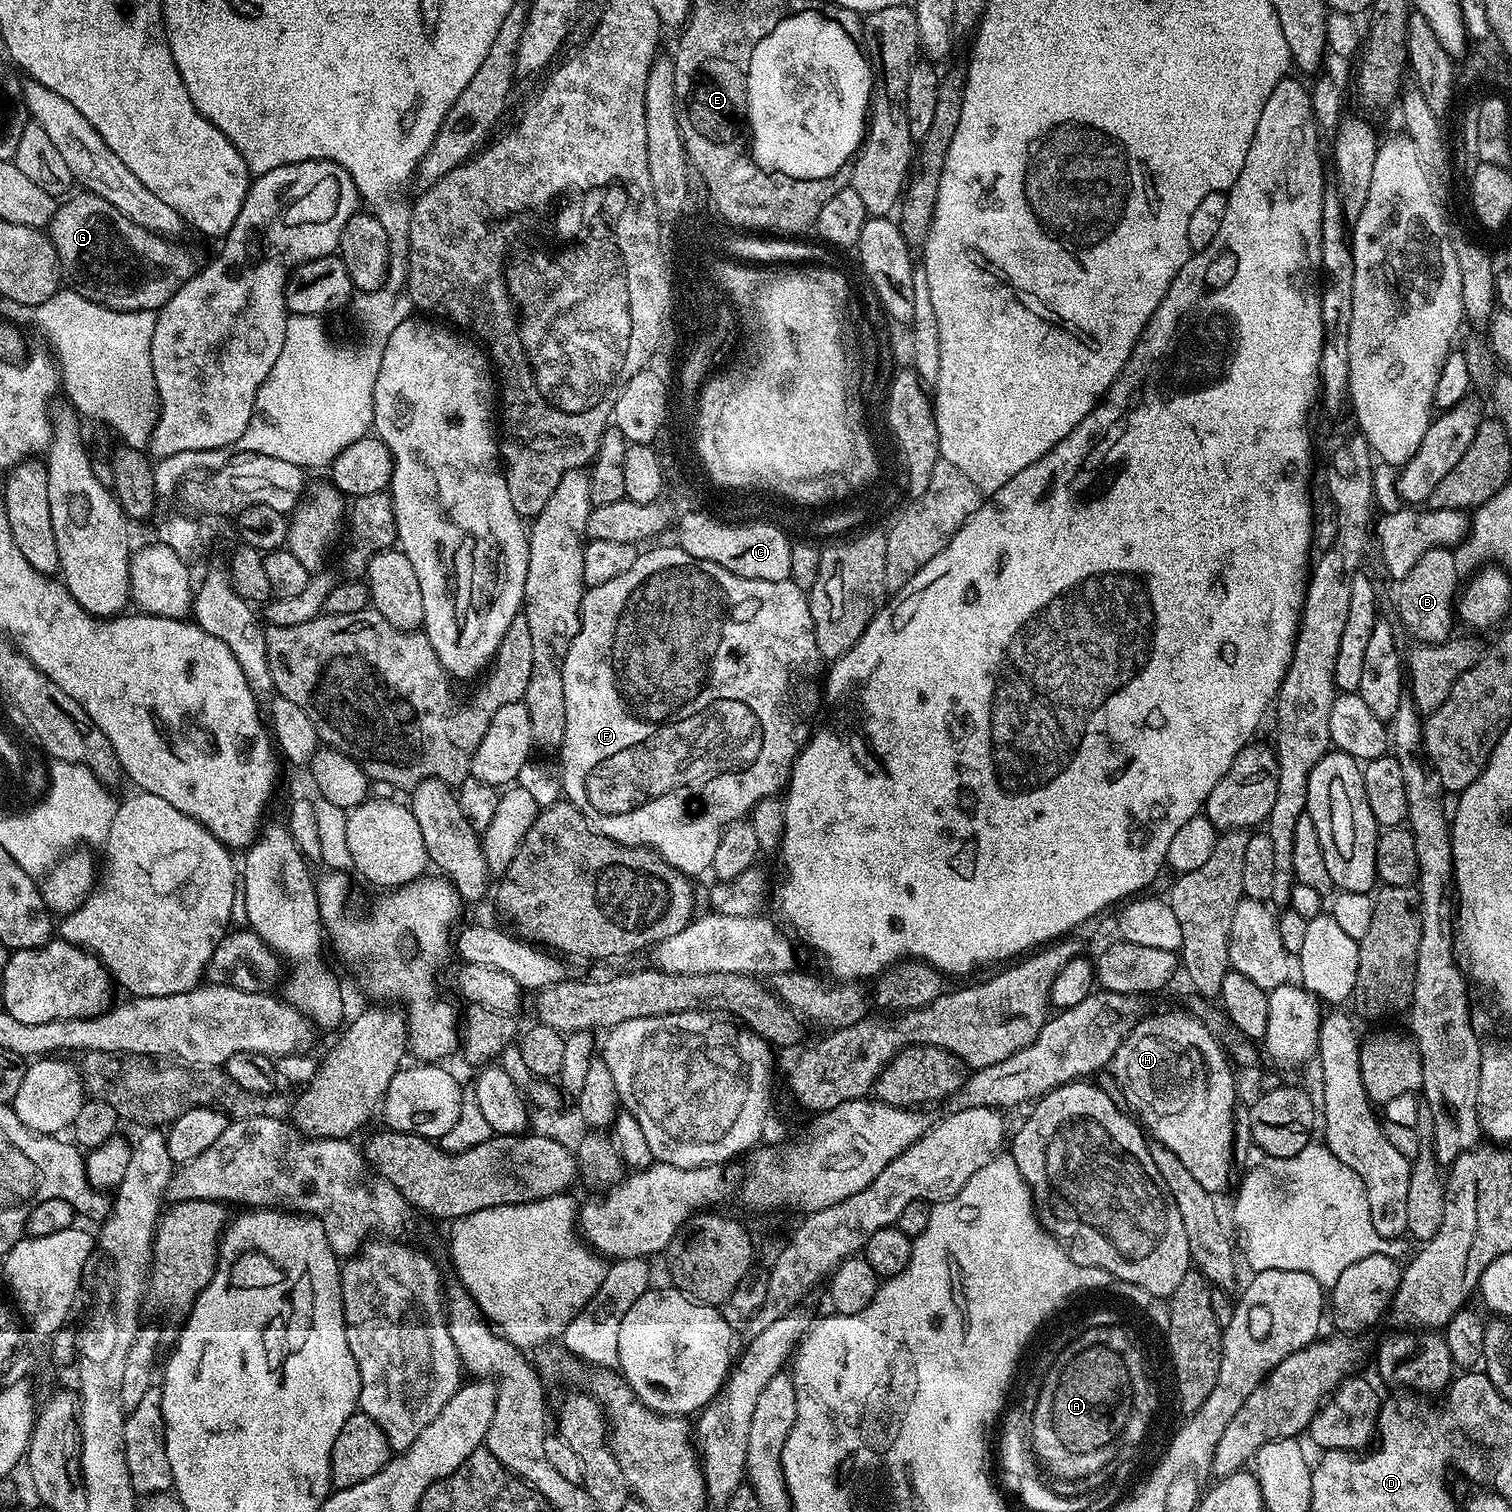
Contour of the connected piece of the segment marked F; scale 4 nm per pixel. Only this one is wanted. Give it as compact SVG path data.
M679 546L671 547L652 548L649 552L641 551L636 557L634 566L630 566L630 570L626 570L626 574L618 574L618 578L610 578L610 582L602 582L585 591L584 601L580 607L580 629L574 642L570 642L570 650L566 654L566 662L562 666L562 691L566 693L566 738L558 753L558 759L560 759L560 768L564 771L564 776L562 775L563 795L592 823L597 832L601 832L603 836L608 836L619 844L635 848L650 848L685 876L696 878L701 875L699 872L708 872L711 869L719 840L728 824L745 819L751 813L754 805L762 802L762 798L783 793L787 789L788 779L792 777L792 764L795 762L797 754L812 737L814 725L817 723L816 715L820 712L820 704L822 708L822 677L826 672L826 661L821 656L818 642L814 638L814 618L810 614L805 589L799 588L792 583L791 579L782 582L766 582L754 578L742 578L738 574L730 574L730 570L726 570L722 566L714 566L714 562L690 558L690 554L683 552Z

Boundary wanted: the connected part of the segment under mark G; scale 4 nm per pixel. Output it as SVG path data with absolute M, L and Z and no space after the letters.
M80 190L77 196L71 196L57 207L50 225L50 235L56 247L61 273L69 285L83 286L86 298L123 312L156 312L197 272L198 263L192 257L191 250L183 248L180 242L146 230L138 222L126 218L122 210L110 206L106 198L95 196L90 191Z

